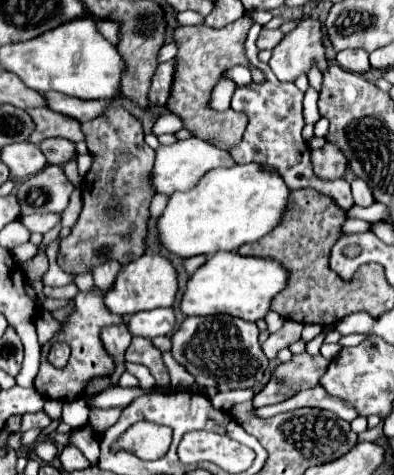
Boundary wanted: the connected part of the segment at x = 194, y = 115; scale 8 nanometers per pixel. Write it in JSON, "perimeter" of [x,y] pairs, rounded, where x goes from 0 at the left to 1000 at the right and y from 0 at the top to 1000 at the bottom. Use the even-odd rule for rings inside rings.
{"perimeter":[[[617,34],[596,46],[579,51],[571,59],[530,59],[530,55],[454,55],[444,67],[444,93],[454,97],[449,109],[449,152],[444,173],[434,189],[434,206],[424,215],[424,227],[444,240],[454,240],[470,253],[470,269],[485,274],[495,286],[530,295],[561,316],[586,316],[602,307],[617,291],[629,248],[617,236],[599,236],[591,229],[551,236],[525,227],[530,198],[541,181],[551,177],[561,152],[591,143],[591,139],[632,139],[642,152],[642,173],[662,177],[673,173],[673,156],[657,145],[637,139],[617,114],[617,84],[627,72],[627,59],[645,48],[637,38]]]}

